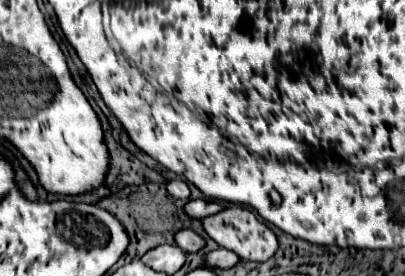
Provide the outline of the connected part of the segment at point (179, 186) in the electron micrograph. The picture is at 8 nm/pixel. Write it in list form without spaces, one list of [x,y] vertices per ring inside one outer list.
[[[184,180],[168,182],[168,192],[170,192],[170,196],[174,196],[178,200],[190,200],[190,188]]]

